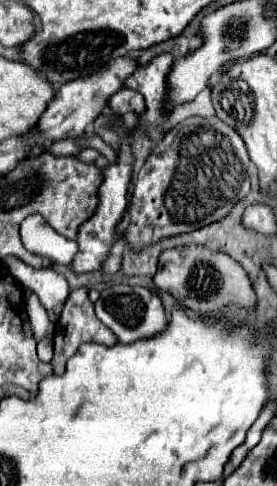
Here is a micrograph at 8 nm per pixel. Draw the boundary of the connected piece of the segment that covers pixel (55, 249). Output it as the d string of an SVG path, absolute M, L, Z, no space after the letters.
M39 214L28 216L21 223L21 241L27 251L47 255L60 265L69 265L78 252L76 241L59 235Z

